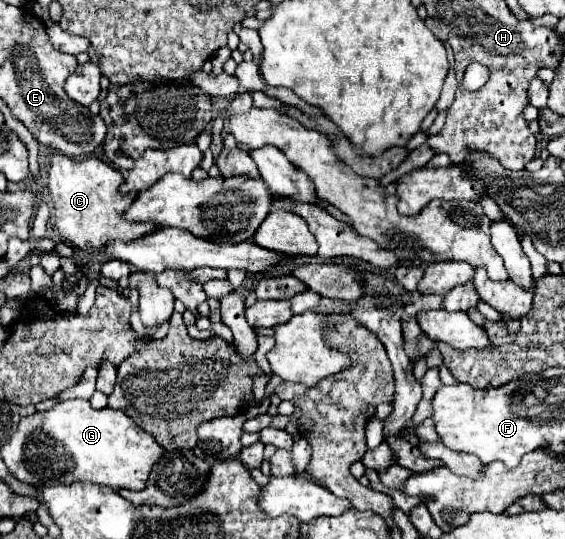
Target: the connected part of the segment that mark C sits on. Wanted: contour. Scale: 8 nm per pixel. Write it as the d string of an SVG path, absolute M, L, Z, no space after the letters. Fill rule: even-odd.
M54 153L50 157L50 165L48 165L48 189L50 189L54 211L56 211L56 229L60 231L62 239L70 241L76 249L94 251L94 249L104 249L110 241L134 241L138 237L146 237L146 233L158 231L160 229L158 225L126 221L122 217L122 213L132 205L132 201L138 195L138 193L126 193L126 195L120 193L118 187L122 185L122 181L124 181L124 175L118 169L104 163L102 159L98 159L98 157L88 157L88 159L76 161L72 157Z

